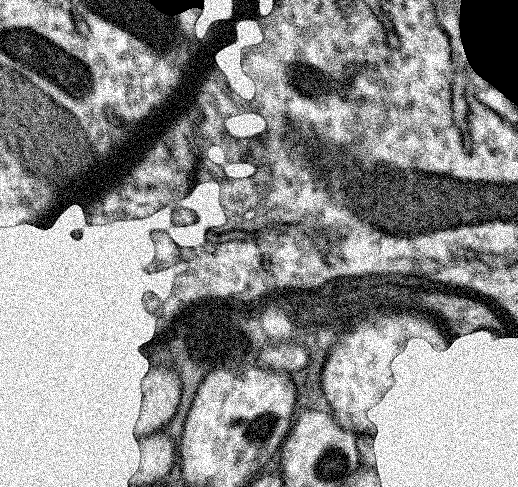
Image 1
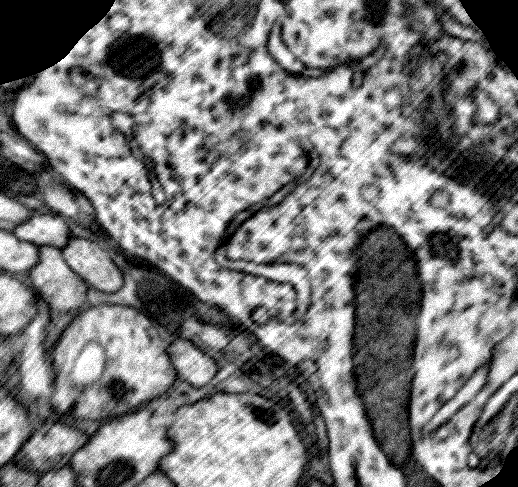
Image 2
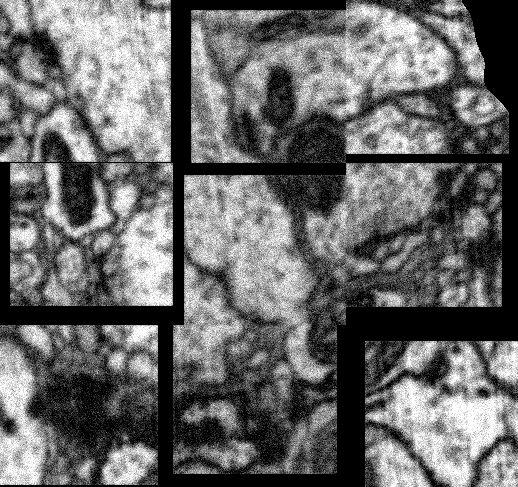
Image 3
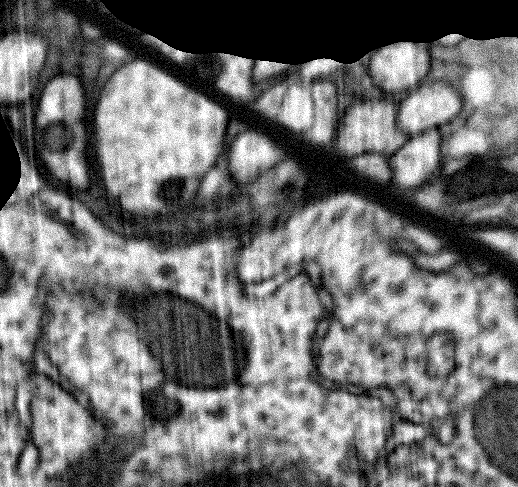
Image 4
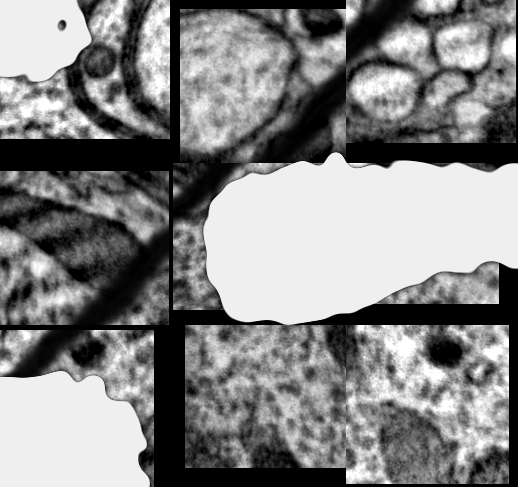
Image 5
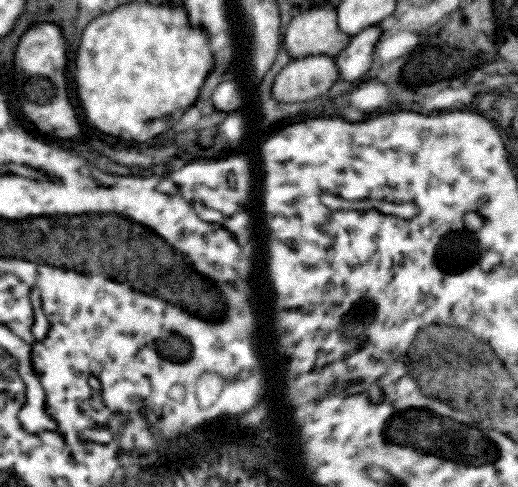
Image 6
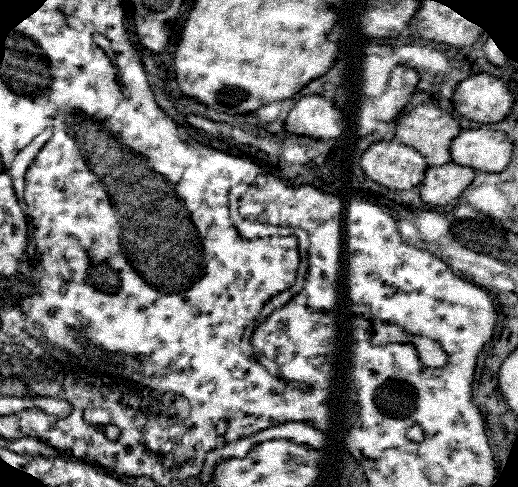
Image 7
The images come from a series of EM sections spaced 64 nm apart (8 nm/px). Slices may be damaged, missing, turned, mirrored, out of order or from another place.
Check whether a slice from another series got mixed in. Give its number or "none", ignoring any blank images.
3

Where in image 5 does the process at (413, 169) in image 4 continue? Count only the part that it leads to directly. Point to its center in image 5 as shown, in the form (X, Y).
(451, 82)

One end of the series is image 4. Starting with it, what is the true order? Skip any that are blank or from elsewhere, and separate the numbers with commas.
4, 7, 2, 6, 1, 5

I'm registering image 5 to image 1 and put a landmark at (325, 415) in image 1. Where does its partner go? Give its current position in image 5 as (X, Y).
(300, 70)

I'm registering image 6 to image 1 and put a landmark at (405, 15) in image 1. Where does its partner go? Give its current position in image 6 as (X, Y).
(80, 407)

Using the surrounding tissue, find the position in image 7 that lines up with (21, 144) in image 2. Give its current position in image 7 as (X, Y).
(481, 278)

